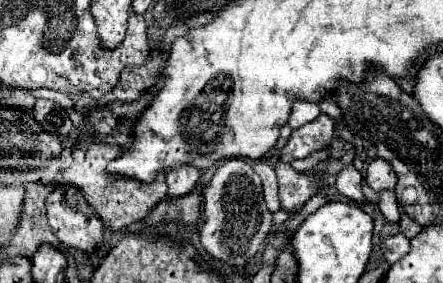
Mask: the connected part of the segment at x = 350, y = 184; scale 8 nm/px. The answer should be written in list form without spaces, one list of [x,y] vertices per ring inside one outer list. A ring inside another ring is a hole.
[[[347,166],[347,168],[343,168],[337,174],[337,180],[335,180],[337,192],[343,194],[343,196],[347,196],[347,198],[351,198],[351,200],[355,200],[357,204],[367,204],[367,198],[365,198],[363,190],[361,190],[361,180],[363,178],[355,170],[355,166]]]

